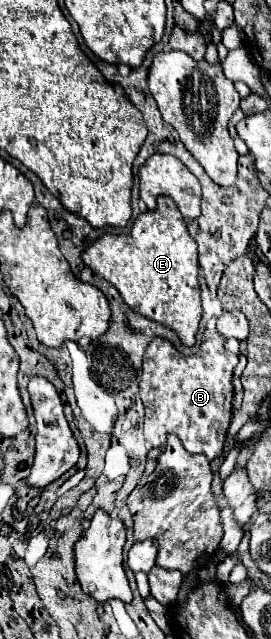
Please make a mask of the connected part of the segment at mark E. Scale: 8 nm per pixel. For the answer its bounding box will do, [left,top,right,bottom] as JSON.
[83,197,203,347]

